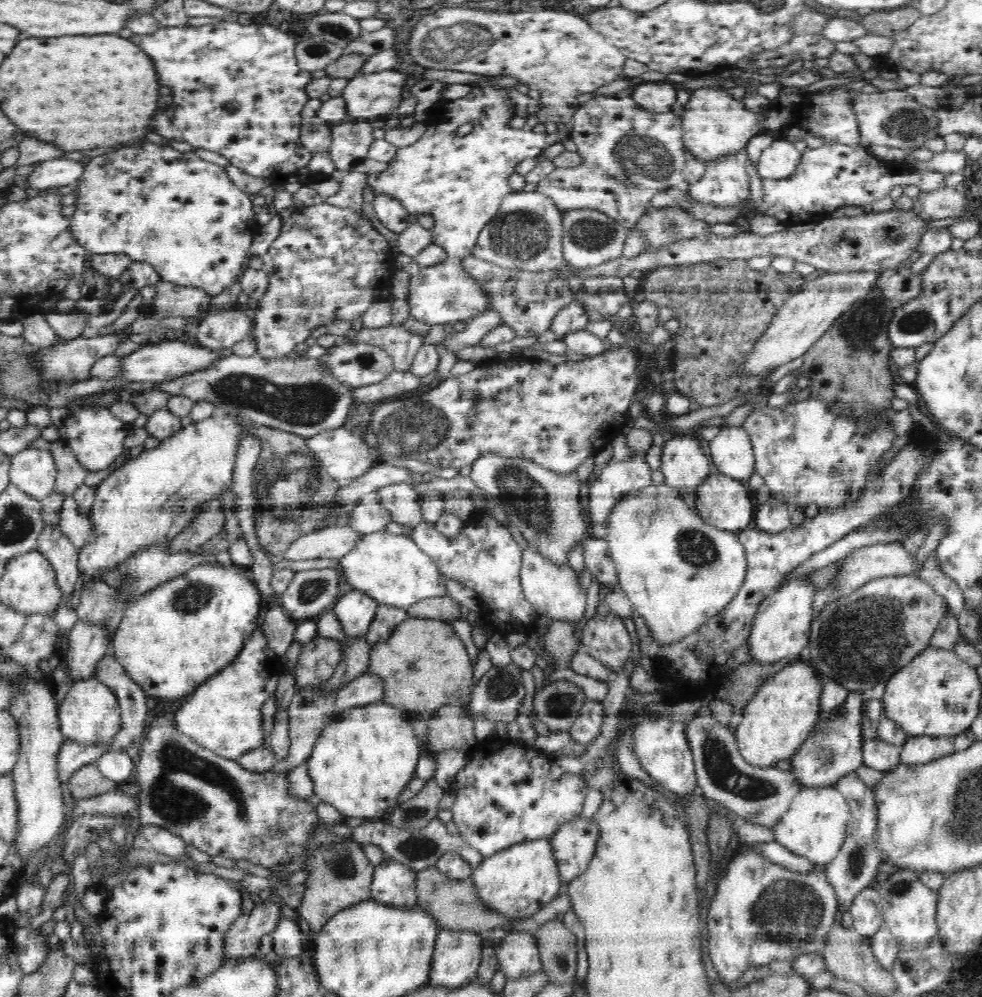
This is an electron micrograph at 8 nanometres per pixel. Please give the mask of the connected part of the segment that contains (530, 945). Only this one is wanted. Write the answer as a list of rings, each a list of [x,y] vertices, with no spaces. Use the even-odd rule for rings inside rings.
[[[524,931],[508,932],[502,937],[498,943],[495,957],[498,960],[497,968],[502,970],[506,979],[510,981],[519,980],[523,976],[532,976],[532,974],[542,970],[542,961],[540,960],[539,948],[535,937]]]

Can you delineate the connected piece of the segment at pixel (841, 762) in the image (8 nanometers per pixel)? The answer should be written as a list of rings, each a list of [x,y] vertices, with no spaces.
[[[885,682],[875,684],[870,690],[851,692],[842,705],[840,712],[833,718],[820,720],[818,730],[803,743],[803,746],[790,758],[792,772],[804,787],[835,786],[843,777],[854,773],[863,766],[863,742],[861,724],[865,720],[864,702],[868,700],[883,700]]]

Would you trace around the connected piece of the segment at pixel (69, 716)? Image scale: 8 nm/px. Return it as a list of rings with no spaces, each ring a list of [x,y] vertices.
[[[95,676],[72,685],[59,705],[58,719],[64,739],[84,745],[110,744],[122,733],[121,711],[115,692]]]

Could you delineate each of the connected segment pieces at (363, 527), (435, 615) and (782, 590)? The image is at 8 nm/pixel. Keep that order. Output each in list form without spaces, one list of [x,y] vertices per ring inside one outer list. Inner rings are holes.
[[[373,496],[360,499],[354,510],[348,514],[348,525],[362,535],[385,531],[390,521],[390,512]]]
[[[434,596],[420,600],[407,608],[410,618],[428,618],[451,622],[454,619],[464,618],[460,613],[460,604],[450,596]]]
[[[802,575],[789,580],[760,602],[756,618],[752,620],[750,636],[746,640],[752,660],[772,663],[782,659],[794,660],[805,655],[809,644],[809,628],[815,617],[813,596],[816,596],[816,586]]]

